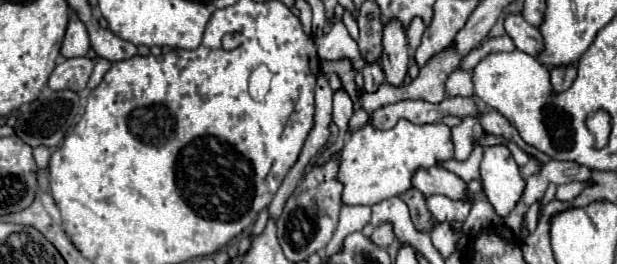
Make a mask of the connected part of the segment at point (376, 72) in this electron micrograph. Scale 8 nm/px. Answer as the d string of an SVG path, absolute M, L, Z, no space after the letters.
M380 61L366 63L362 67L362 75L364 75L364 91L376 91L378 85L384 83L384 73L380 67Z

